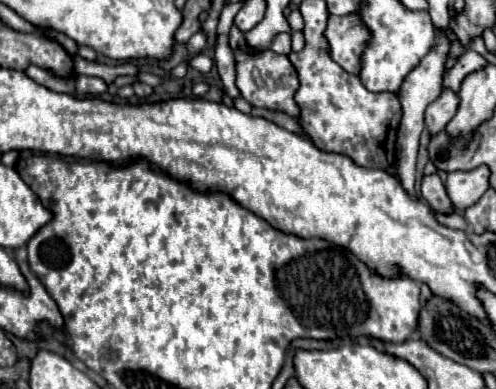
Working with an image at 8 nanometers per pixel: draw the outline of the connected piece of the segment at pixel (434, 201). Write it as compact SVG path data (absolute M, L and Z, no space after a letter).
M431 174L431 176L423 178L421 196L433 208L433 212L437 212L437 214L453 214L455 212L451 200L447 198L445 186L443 186L443 182L437 174Z

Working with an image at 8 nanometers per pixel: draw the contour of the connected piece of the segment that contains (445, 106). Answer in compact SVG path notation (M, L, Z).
M443 88L439 98L429 104L429 108L425 110L425 124L429 128L429 132L439 132L441 128L445 128L449 124L449 120L455 116L459 108L459 96L457 92L453 92L451 88Z

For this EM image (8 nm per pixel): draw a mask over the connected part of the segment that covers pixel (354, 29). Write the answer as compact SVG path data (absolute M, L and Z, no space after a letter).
M329 16L325 36L333 60L349 74L357 74L357 56L361 56L361 44L365 44L365 28L357 24L357 16Z

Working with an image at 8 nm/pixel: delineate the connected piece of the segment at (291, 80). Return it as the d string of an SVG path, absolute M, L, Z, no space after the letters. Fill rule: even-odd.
M239 44L235 50L235 68L237 68L237 88L241 90L241 96L251 106L279 110L279 112L289 114L291 118L297 118L301 114L297 102L293 100L299 88L299 78L297 78L297 70L293 68L289 56L277 54L269 48L253 52L253 50L247 50L243 44Z

